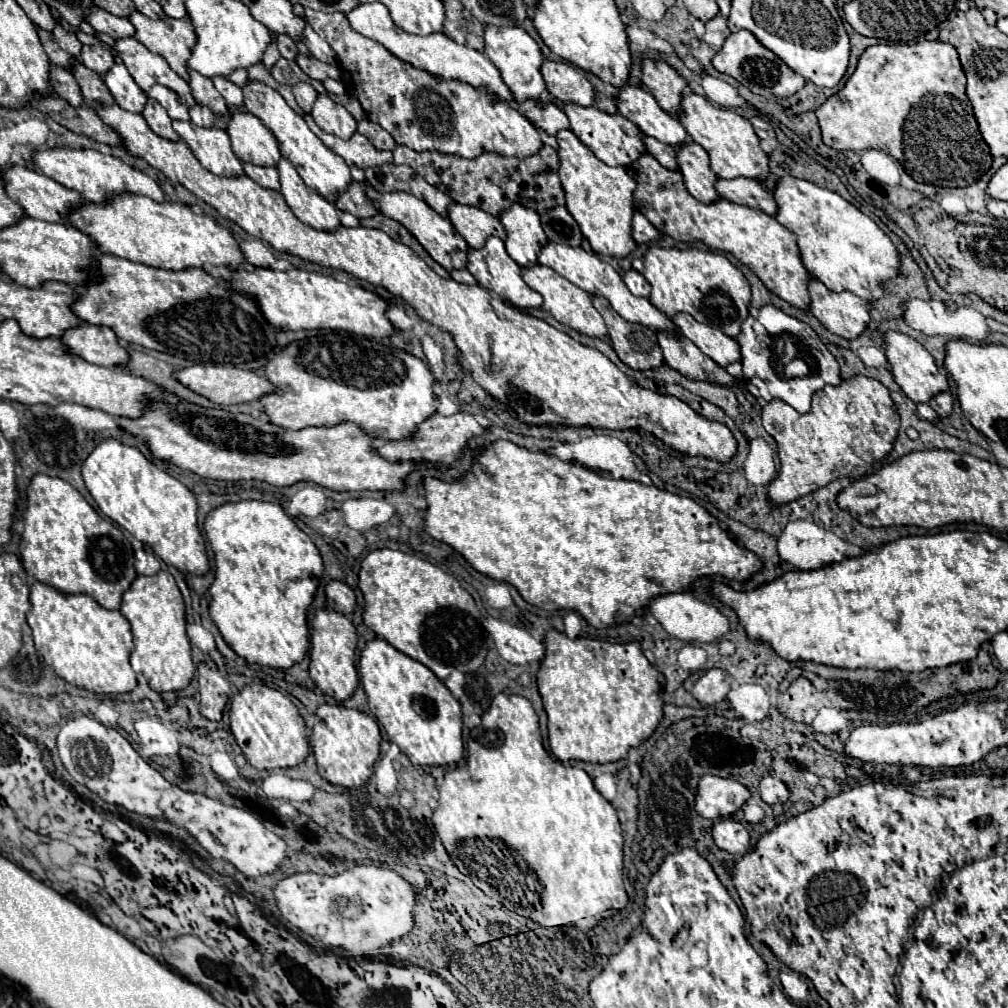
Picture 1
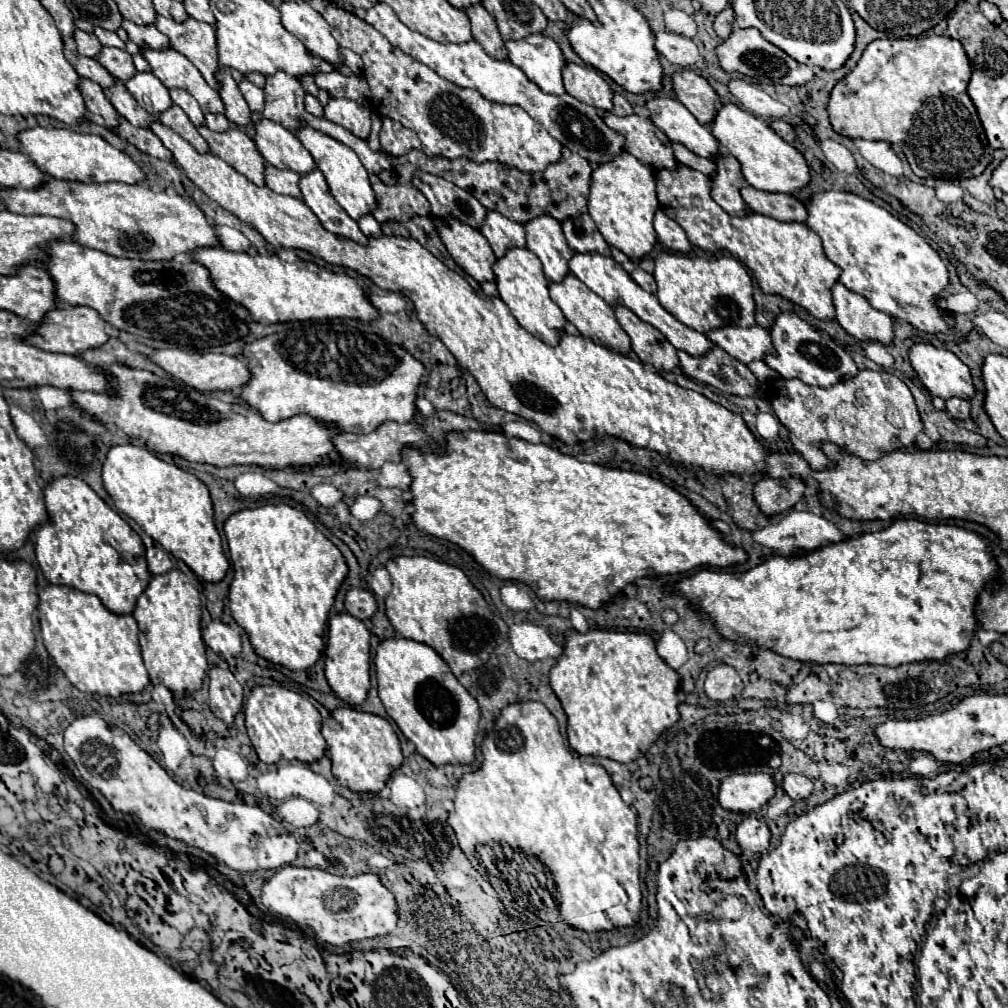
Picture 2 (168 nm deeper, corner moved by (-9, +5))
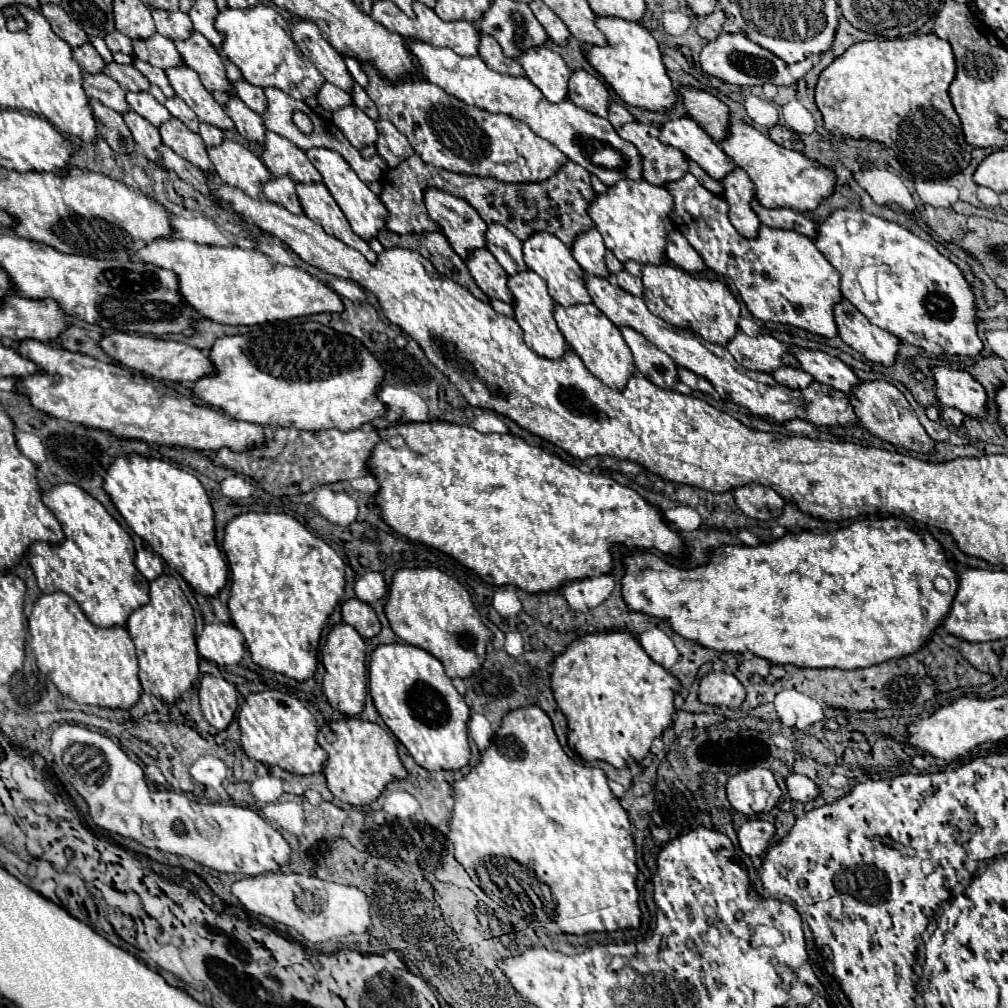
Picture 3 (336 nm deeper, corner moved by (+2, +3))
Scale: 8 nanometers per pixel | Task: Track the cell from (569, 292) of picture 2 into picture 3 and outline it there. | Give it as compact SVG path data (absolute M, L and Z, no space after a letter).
M591 302L573 304L573 306L555 304L553 312L555 312L555 322L557 322L559 330L563 332L569 348L579 354L579 358L589 368L589 372L595 374L609 388L617 388L617 390L625 388L625 382L635 372L635 364L633 364L633 356L631 356L629 346L625 344L619 328L609 318L605 318L603 312Z

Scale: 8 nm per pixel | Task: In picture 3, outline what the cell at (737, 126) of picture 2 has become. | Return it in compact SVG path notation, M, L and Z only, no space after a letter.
M731 122L727 126L727 136L719 146L739 168L743 168L749 174L755 186L755 198L765 208L785 206L799 212L815 210L819 200L833 192L833 184L835 184L833 170L823 168L821 164L805 158L801 152L787 150L775 144L769 136L761 134L759 130L755 130L745 122Z

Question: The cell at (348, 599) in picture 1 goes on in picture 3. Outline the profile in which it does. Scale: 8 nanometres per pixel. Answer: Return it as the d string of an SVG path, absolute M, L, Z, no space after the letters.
M351 598L341 604L341 616L343 616L343 622L353 626L363 638L373 638L381 630L375 610L367 602L361 602L357 598Z

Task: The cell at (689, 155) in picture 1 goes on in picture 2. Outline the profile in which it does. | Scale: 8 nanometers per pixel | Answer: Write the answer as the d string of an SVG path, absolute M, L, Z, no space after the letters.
M720 154L720 158L716 158L716 168L718 172L712 178L712 198L732 216L748 216L752 210L740 194L746 184L740 162L736 162L736 158L730 154Z

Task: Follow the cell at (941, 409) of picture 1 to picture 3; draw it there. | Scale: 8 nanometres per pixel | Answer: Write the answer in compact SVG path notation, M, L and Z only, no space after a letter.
M945 406L943 410L941 410L941 418L949 424L949 426L961 426L961 422L963 422L963 412L959 412L957 408L949 408L949 406Z

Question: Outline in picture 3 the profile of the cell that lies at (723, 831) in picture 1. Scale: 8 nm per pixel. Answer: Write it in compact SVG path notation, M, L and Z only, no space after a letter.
M747 820L745 824L741 824L737 832L739 846L747 856L759 856L769 846L773 832L775 832L775 826L765 820Z

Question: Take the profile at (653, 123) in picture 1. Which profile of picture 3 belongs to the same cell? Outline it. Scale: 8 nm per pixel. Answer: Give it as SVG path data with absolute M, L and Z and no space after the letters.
M687 116L661 124L659 132L659 140L663 144L681 150L687 158L697 162L715 180L721 180L725 172L729 172L729 168L735 168L731 158L727 162L727 154L719 148L719 144L715 144L703 132L703 128Z

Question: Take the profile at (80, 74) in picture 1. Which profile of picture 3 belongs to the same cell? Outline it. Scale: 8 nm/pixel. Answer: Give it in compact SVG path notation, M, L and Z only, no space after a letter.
M131 110L131 112L125 112L123 118L125 118L125 124L127 124L127 128L131 130L137 146L145 152L145 156L147 156L149 160L157 162L157 160L159 160L157 146L161 144L159 130L157 130L151 122L147 122L143 116L139 116L137 112L133 112L133 110Z

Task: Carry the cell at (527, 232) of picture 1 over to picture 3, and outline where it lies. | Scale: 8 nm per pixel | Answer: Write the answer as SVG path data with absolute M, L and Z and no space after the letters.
M535 232L523 242L523 256L525 256L525 264L547 282L549 294L557 304L569 306L569 304L579 304L579 302L591 302L583 284L585 272L573 260L571 250L561 240L557 240L557 236L549 232Z

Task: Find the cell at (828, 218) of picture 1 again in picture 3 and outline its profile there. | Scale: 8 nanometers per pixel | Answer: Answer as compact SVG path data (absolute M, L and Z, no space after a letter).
M837 208L827 218L823 218L817 224L817 236L813 242L821 250L821 254L829 260L829 264L841 274L843 298L849 300L875 326L895 334L903 342L909 342L933 354L977 356L981 352L983 344L975 330L977 316L975 316L973 292L965 282L961 270L953 262L949 262L943 254L939 254L929 242L921 240L919 236L915 236L913 232L895 222L867 214L865 210L847 210L847 208Z

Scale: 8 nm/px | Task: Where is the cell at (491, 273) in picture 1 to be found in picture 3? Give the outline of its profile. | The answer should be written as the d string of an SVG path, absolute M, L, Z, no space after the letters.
M523 270L517 272L515 276L509 276L507 280L507 288L513 294L513 310L515 310L515 320L523 330L523 338L525 344L535 350L539 356L543 358L551 358L557 360L563 356L563 352L569 348L563 334L559 332L555 318L553 318L553 298L547 294L547 286L545 280L535 274L533 270Z

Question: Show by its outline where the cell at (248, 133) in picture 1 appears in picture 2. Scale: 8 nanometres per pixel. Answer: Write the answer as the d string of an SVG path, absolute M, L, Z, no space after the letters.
M262 118L254 124L254 128L254 142L268 164L280 170L294 170L298 174L306 174L316 168L312 154L302 146L298 136L286 130L282 124Z

